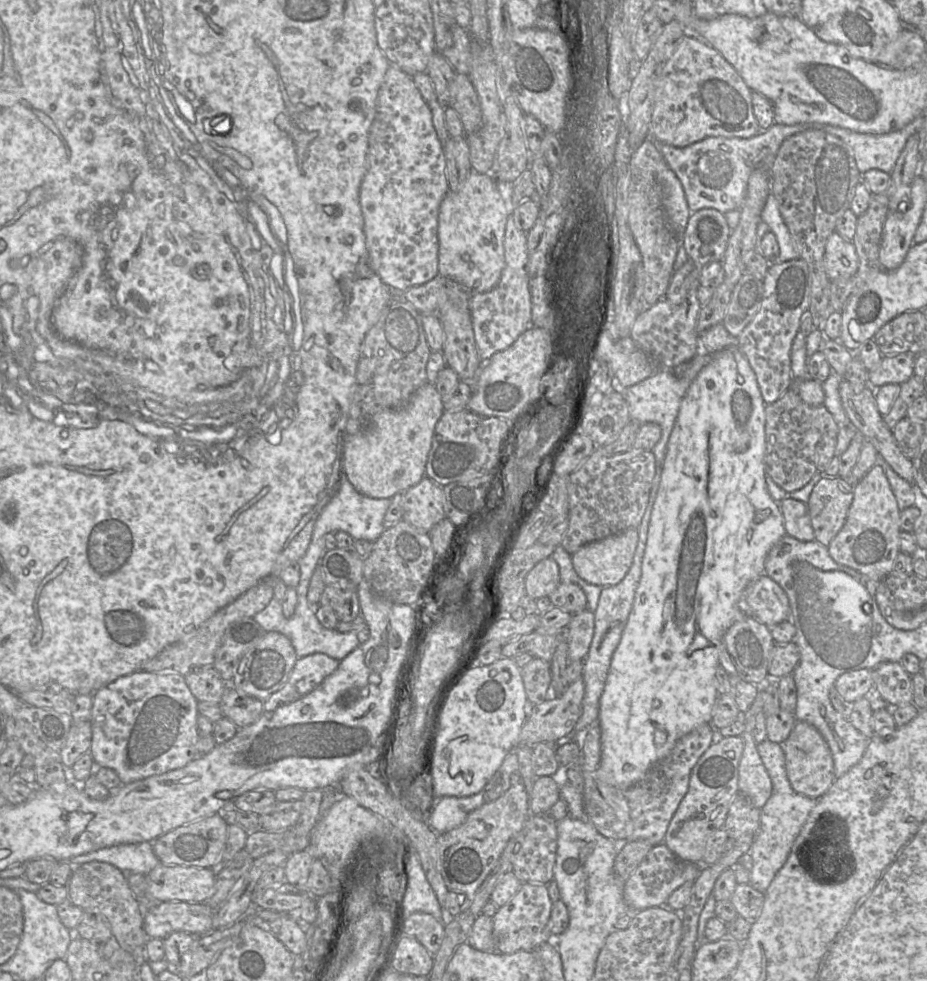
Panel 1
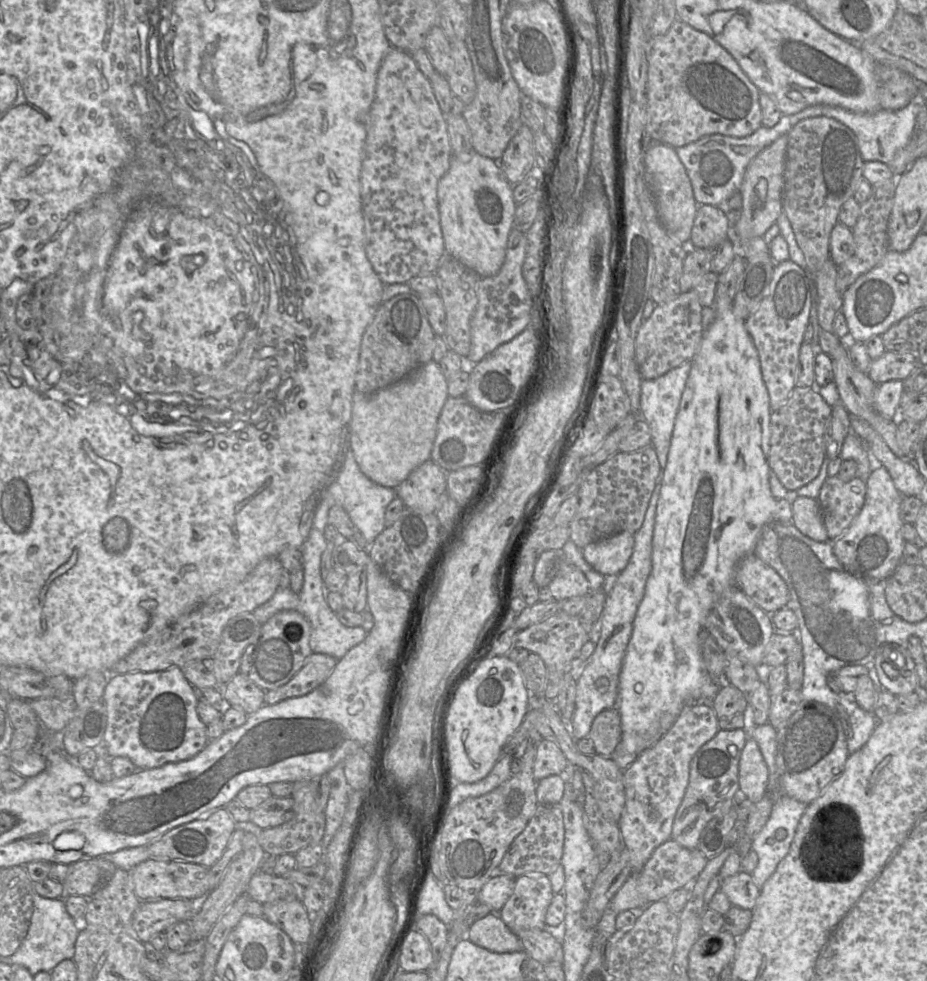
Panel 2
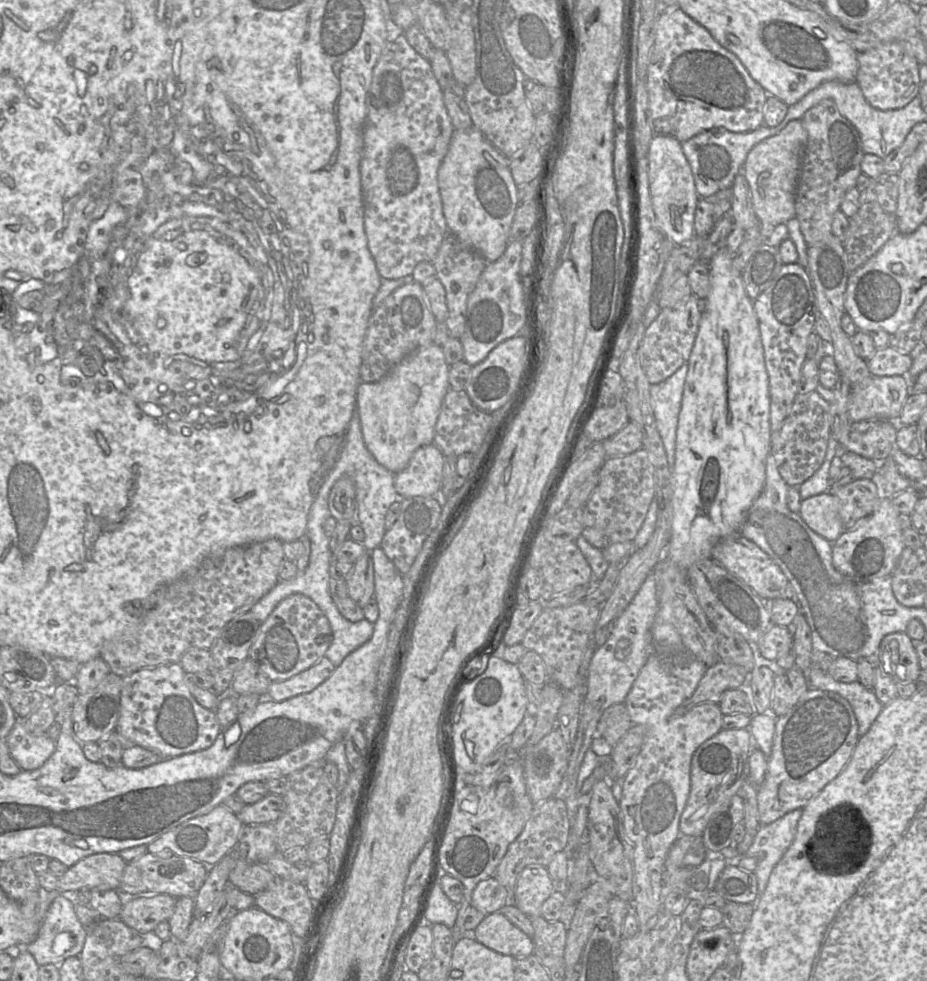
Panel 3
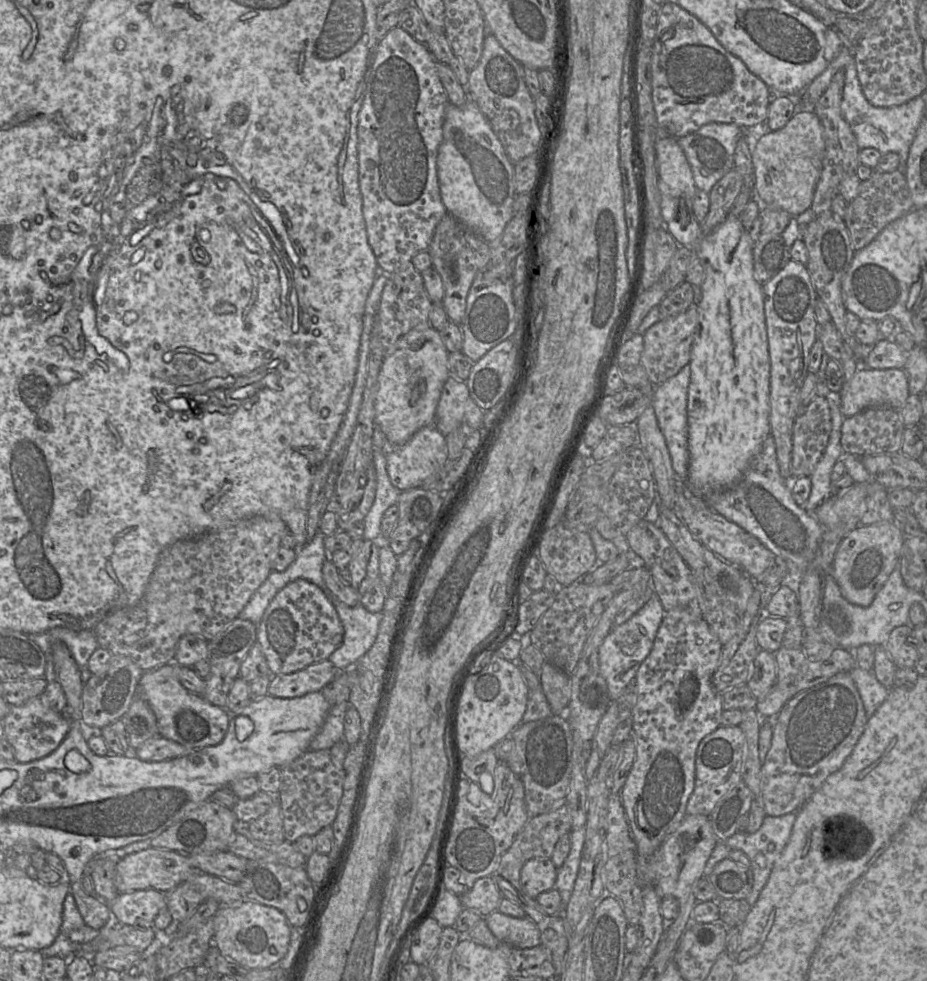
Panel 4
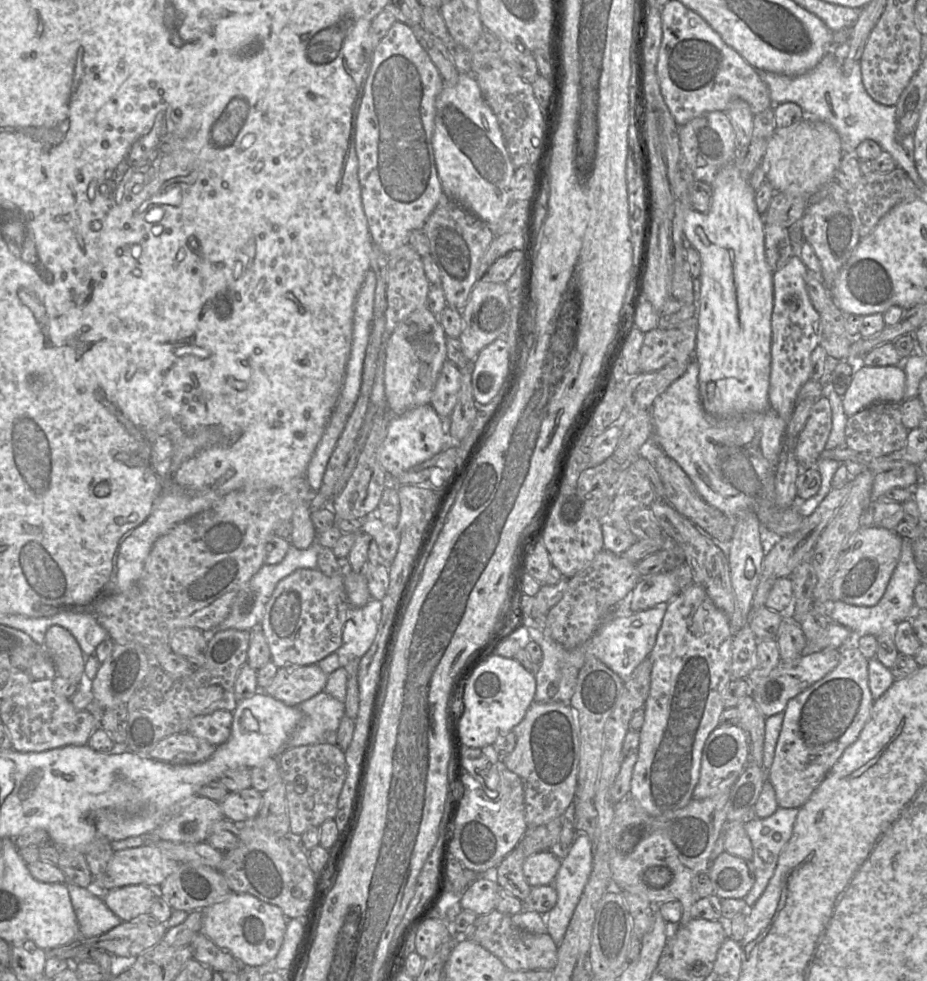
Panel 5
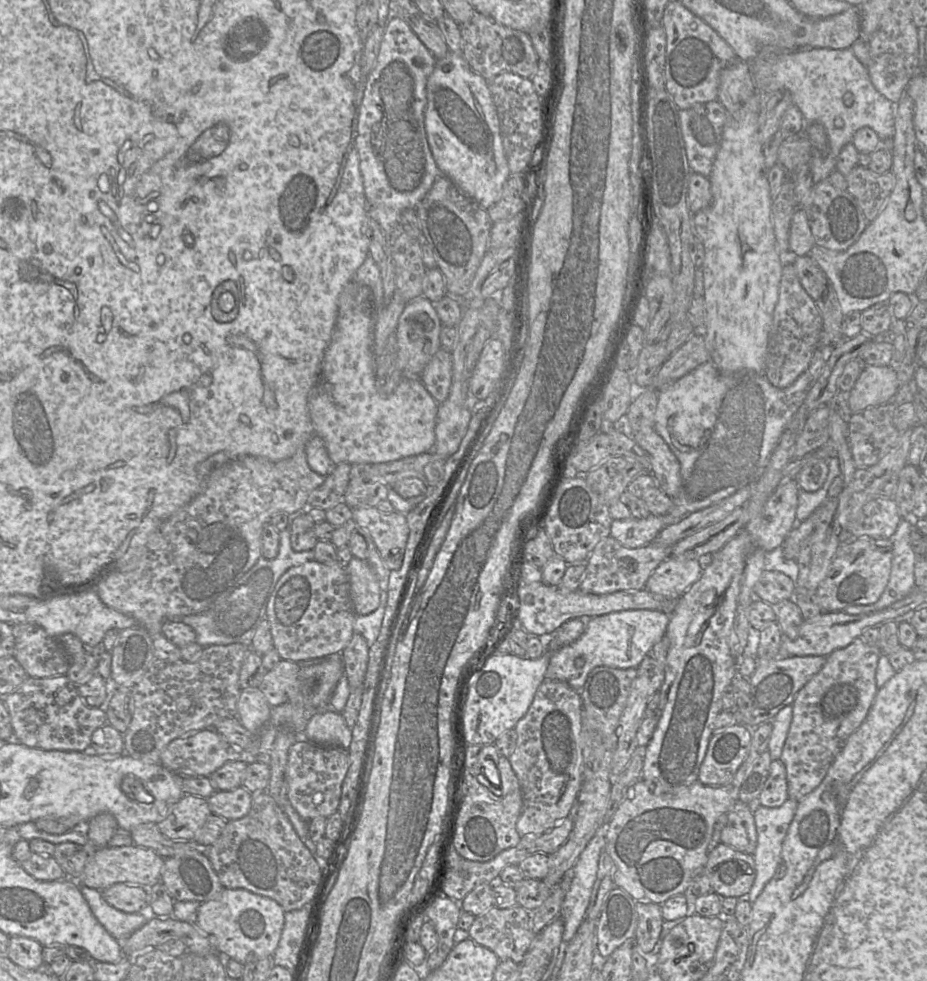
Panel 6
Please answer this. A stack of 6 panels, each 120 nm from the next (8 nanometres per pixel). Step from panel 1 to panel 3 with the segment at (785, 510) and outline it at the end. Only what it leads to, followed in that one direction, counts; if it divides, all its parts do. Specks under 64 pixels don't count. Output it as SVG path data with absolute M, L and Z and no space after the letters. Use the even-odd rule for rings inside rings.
M830 492L802 500L798 513L815 533L831 543L845 531L840 517L840 500Z

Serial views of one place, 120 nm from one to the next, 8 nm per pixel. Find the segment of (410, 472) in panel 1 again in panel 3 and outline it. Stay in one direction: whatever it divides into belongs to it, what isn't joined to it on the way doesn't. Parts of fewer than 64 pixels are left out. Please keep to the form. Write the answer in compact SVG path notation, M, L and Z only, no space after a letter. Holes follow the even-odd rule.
M432 343L403 358L379 381L358 385L357 412L364 443L390 472L405 469L419 447L434 442L442 402L450 389L449 367L442 347Z

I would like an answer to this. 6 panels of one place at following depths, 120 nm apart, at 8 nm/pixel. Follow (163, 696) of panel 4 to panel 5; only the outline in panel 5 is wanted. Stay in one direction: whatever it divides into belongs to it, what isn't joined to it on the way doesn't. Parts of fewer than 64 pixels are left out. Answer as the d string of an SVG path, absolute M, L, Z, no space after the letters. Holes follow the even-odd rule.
M216 710L211 714L192 718L187 732L198 738L205 739L214 746L219 746L229 739L232 722L232 712Z

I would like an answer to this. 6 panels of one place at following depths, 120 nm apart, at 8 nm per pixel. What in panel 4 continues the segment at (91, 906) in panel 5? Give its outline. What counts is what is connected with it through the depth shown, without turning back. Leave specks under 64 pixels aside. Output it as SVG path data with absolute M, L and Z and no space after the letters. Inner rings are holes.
M70 893L63 902L62 924L55 941L41 951L44 958L58 956L70 959L81 949L82 945L89 943L100 934L100 929L87 926L79 910L75 899Z

